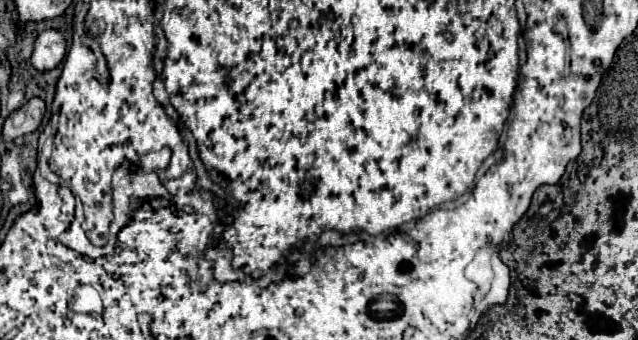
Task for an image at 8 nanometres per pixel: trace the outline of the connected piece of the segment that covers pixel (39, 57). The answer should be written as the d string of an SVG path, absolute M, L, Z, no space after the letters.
M46 30L38 36L36 48L32 54L32 64L36 70L52 70L56 68L66 54L66 40L58 30Z

